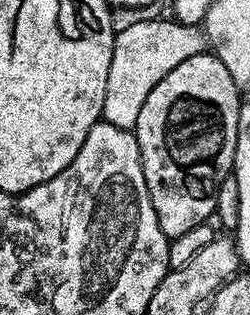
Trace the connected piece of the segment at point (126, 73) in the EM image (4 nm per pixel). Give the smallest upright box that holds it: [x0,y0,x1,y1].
[103,17,206,131]

